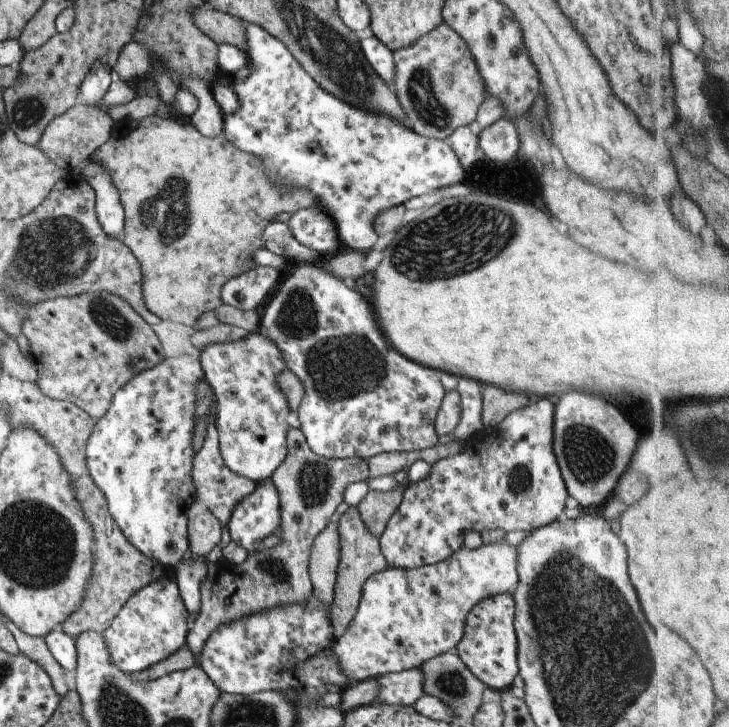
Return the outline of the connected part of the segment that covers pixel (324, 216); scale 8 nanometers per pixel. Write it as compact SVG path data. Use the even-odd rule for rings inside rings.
M317 203L293 212L286 222L293 238L321 256L332 256L342 249L332 218Z

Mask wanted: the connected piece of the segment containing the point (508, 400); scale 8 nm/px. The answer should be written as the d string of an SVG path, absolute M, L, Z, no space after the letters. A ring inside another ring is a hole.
M483 385L481 391L481 422L485 431L499 424L510 412L527 404L524 392L501 390L501 387Z

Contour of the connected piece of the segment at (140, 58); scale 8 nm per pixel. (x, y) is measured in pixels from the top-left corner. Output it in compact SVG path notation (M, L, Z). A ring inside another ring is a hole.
M129 41L120 46L115 64L112 64L112 74L122 80L129 80L131 75L151 72L150 54L143 45Z

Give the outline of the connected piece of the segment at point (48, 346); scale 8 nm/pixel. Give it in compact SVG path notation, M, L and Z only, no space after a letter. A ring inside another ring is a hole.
M109 291L48 299L31 304L26 312L20 333L29 341L39 390L49 398L76 404L94 420L126 382L165 358L152 327L125 299Z

